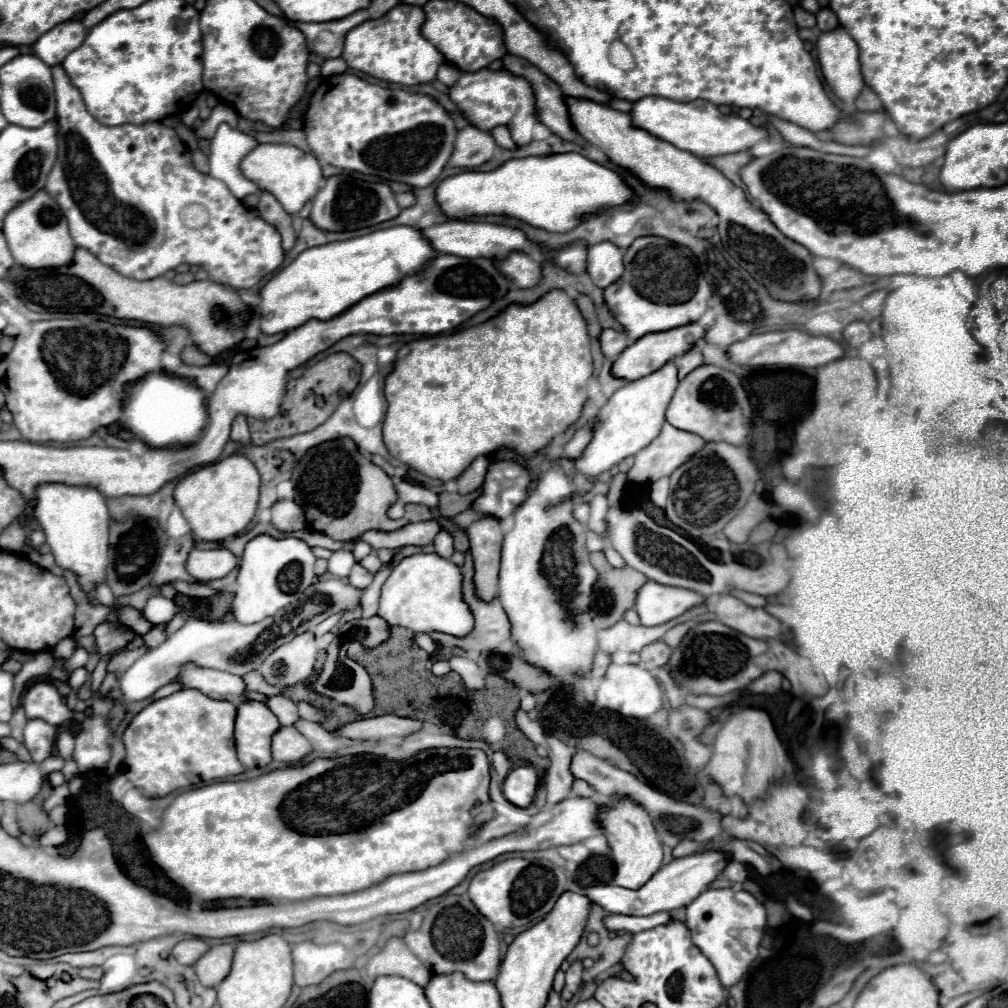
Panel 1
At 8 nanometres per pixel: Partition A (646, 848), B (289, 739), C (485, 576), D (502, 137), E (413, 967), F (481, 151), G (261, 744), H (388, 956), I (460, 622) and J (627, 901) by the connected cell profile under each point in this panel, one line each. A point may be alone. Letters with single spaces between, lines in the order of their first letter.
A
B
C
D
E H
F
G
I
J

